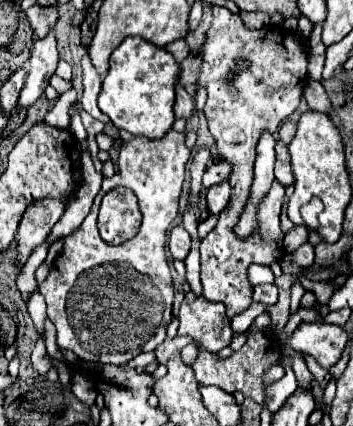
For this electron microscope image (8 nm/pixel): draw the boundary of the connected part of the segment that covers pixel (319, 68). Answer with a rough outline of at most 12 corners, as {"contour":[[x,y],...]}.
{"contour":[[309,55],[310,79],[321,80],[324,55]]}

